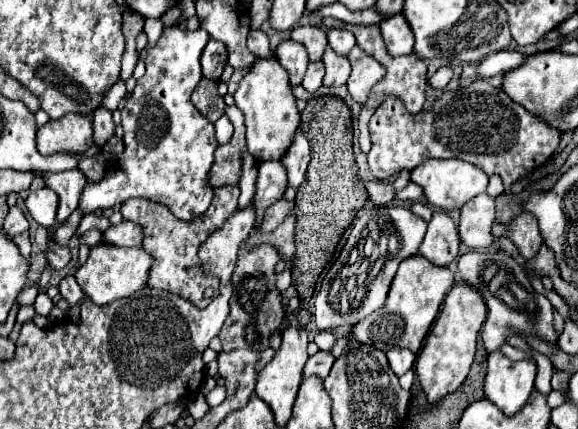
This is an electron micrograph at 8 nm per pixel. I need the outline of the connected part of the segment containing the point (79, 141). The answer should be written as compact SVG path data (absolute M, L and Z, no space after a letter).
M66 114L38 128L38 152L52 156L56 152L84 154L92 146L92 120L80 114Z

